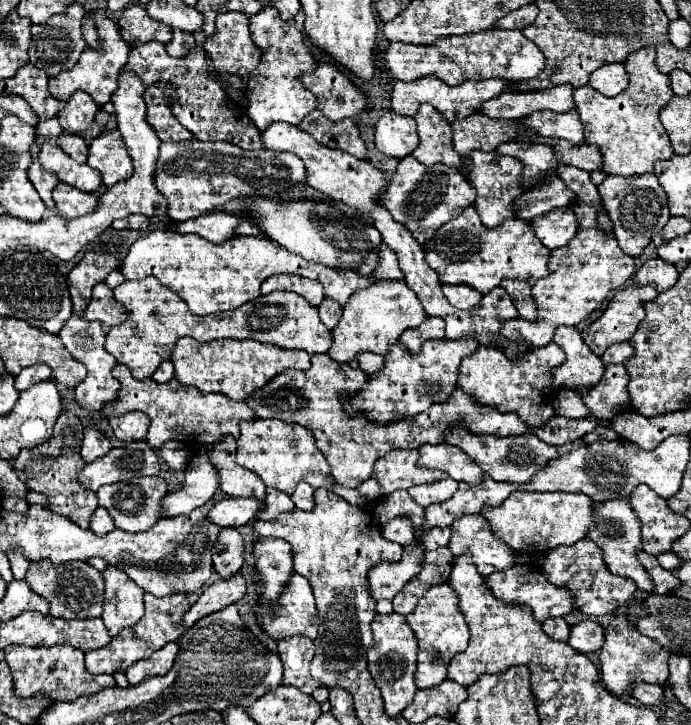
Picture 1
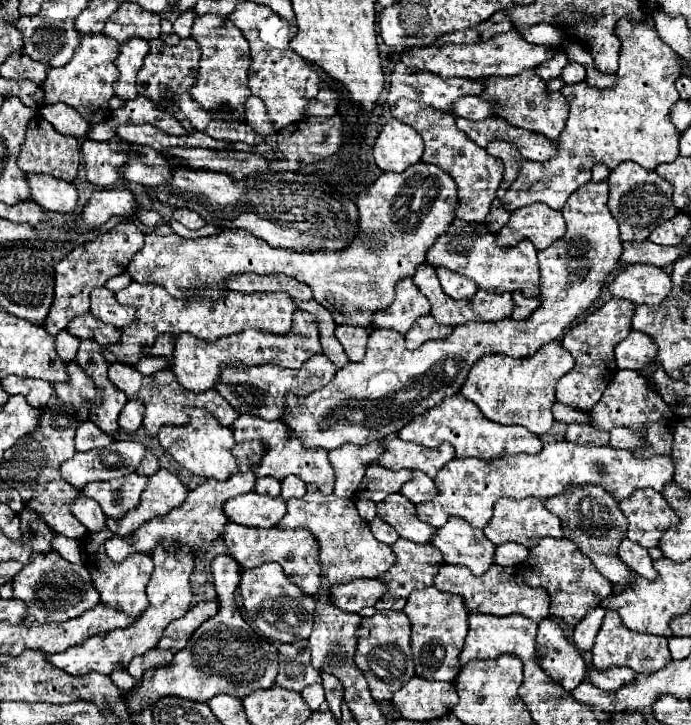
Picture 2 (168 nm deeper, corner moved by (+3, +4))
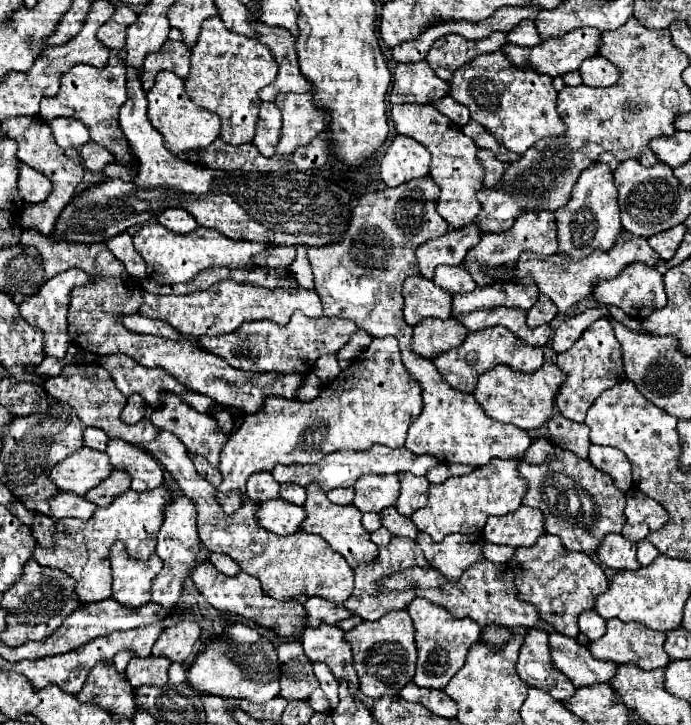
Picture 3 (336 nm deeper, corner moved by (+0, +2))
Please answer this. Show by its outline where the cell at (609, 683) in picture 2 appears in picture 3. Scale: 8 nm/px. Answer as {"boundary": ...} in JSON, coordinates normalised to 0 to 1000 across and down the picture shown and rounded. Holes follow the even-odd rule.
{"boundary":[[[796,873],[796,895],[802,920],[810,923],[834,948],[883,942],[894,926],[891,914],[860,909],[851,892],[813,873]]]}

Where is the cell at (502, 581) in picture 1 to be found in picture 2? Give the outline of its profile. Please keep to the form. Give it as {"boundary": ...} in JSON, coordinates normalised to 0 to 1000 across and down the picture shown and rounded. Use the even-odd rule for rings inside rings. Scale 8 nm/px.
{"boundary":[[[638,779],[635,790],[627,799],[627,810],[632,810],[635,815],[644,818],[656,818],[656,821],[667,821],[673,840],[679,846],[702,846],[702,848],[719,848],[719,851],[731,851],[731,848],[757,848],[774,859],[780,859],[783,854],[792,851],[792,815],[768,815],[768,810],[763,810],[757,804],[755,790],[748,786],[745,801],[734,801],[745,792],[744,782],[726,782],[725,779],[711,779],[708,788],[696,796],[682,793],[682,788],[676,788],[676,782],[664,782],[664,779]]]}

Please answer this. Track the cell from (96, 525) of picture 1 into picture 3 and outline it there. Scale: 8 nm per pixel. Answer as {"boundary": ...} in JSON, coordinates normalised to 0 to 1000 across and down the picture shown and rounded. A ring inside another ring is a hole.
{"boundary":[[[84,680],[81,686],[72,688],[72,713],[78,716],[93,716],[93,713],[110,713],[119,719],[127,719],[136,705],[139,697],[124,691],[124,686],[113,686],[107,680]]]}

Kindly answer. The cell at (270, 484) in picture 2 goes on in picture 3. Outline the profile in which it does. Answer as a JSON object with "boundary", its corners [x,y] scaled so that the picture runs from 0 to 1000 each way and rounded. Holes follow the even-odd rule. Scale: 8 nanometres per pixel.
{"boundary":[[[368,652],[362,661],[359,661],[359,669],[356,669],[356,680],[362,680],[362,688],[376,694],[376,691],[385,691],[385,688],[402,688],[405,683],[405,666],[388,652]]]}

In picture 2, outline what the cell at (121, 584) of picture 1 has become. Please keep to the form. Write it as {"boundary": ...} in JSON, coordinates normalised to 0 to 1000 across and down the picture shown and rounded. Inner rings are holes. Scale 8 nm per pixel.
{"boundary":[[[149,730],[143,735],[132,735],[126,741],[126,788],[132,790],[132,799],[137,804],[137,812],[146,818],[146,832],[155,837],[164,837],[169,843],[178,843],[184,848],[204,848],[213,840],[213,821],[210,821],[210,807],[216,804],[216,796],[221,790],[221,771],[219,766],[210,763],[192,763],[187,766],[178,777],[164,777],[149,754],[149,746],[161,743],[164,735],[158,730]],[[132,771],[132,779],[129,779]]]}

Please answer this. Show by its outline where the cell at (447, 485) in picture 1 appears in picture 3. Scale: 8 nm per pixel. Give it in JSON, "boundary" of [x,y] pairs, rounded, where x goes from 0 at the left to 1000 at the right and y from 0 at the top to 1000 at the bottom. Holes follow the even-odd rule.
{"boundary":[[[582,652],[576,655],[582,674],[579,674],[579,686],[573,694],[573,702],[582,710],[596,710],[602,702],[608,702],[611,697],[616,697],[619,691],[619,661],[616,658],[602,658],[596,652]]]}

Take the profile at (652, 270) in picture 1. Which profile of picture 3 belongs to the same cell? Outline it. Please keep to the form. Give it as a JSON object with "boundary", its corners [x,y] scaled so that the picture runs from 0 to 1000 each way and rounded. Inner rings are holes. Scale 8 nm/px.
{"boundary":[[[915,363],[909,371],[903,371],[894,382],[883,388],[871,388],[860,396],[860,410],[871,421],[889,421],[897,423],[906,434],[918,440],[932,440],[938,437],[946,426],[955,426],[964,421],[964,404],[961,404],[961,388],[958,377],[952,371],[935,368],[929,363]]]}

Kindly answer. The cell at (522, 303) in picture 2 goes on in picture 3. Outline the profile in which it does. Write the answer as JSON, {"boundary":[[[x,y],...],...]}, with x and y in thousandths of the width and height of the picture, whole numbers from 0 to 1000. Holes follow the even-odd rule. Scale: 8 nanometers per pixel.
{"boundary":[[[781,407],[779,415],[770,421],[770,426],[764,426],[764,451],[773,454],[779,448],[796,446],[805,437],[805,432],[808,432],[808,426],[802,423],[802,418],[793,410]]]}

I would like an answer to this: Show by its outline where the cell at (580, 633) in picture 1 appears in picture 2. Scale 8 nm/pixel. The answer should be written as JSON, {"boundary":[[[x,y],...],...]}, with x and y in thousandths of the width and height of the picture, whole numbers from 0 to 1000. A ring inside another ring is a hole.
{"boundary":[[[861,837],[855,840],[841,859],[832,862],[829,868],[829,881],[832,881],[832,892],[841,895],[841,898],[852,898],[861,887],[861,879],[864,879],[864,870],[870,865],[870,857],[873,857],[873,848],[876,843],[870,837]]]}

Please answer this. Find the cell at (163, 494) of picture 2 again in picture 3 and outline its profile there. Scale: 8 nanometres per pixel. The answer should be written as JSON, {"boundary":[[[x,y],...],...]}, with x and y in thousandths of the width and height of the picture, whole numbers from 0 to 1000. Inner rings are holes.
{"boundary":[[[234,666],[229,674],[211,680],[182,677],[171,683],[159,699],[139,702],[136,713],[124,721],[113,716],[87,716],[81,719],[81,752],[72,760],[64,760],[52,752],[49,771],[58,779],[87,785],[110,799],[110,818],[116,829],[136,832],[156,826],[162,818],[162,793],[156,774],[156,754],[174,743],[182,749],[182,760],[191,771],[214,771],[226,754],[226,738],[237,719],[237,699],[246,694],[246,674]]]}

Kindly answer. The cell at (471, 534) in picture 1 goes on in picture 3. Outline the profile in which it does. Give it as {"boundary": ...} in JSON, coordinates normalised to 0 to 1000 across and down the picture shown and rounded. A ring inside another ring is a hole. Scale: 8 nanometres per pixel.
{"boundary":[[[608,735],[602,749],[611,754],[616,771],[622,774],[625,782],[637,785],[645,799],[663,801],[663,796],[689,774],[700,771],[698,754],[703,743],[698,735],[683,735],[683,738],[645,738],[637,749],[625,746],[619,735]]]}

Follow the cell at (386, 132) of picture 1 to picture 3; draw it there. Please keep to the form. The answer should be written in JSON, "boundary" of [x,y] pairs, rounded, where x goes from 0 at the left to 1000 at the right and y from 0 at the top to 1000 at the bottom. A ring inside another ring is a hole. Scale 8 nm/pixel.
{"boundary":[[[573,186],[550,222],[550,244],[562,258],[616,244],[619,233],[622,211],[605,194],[588,186]]]}

